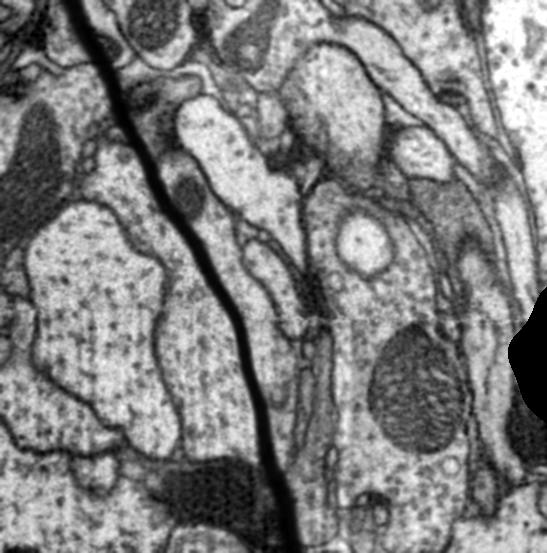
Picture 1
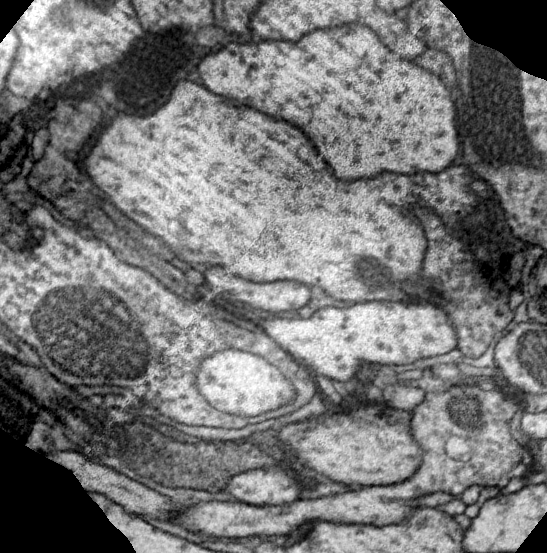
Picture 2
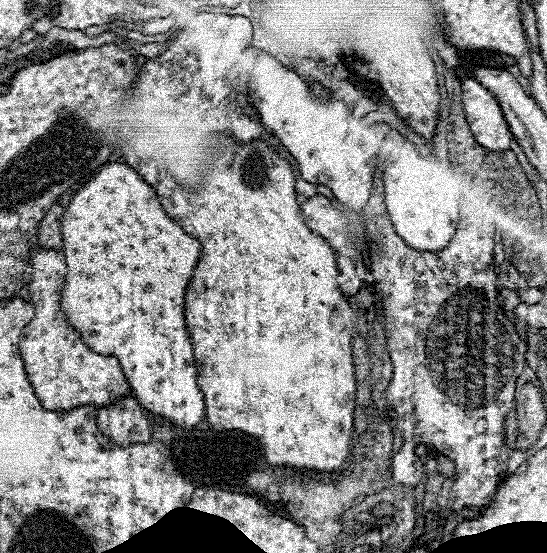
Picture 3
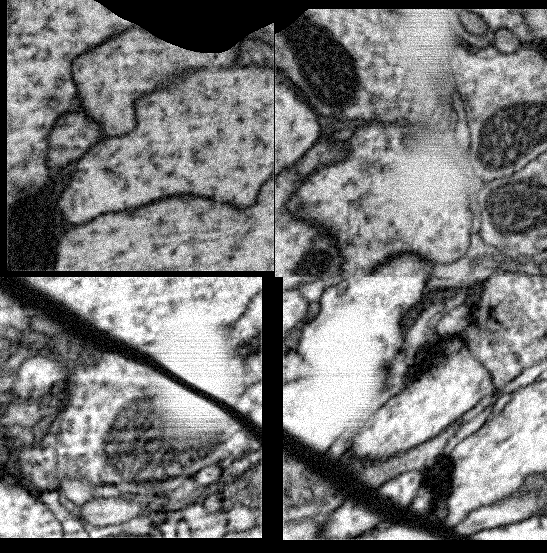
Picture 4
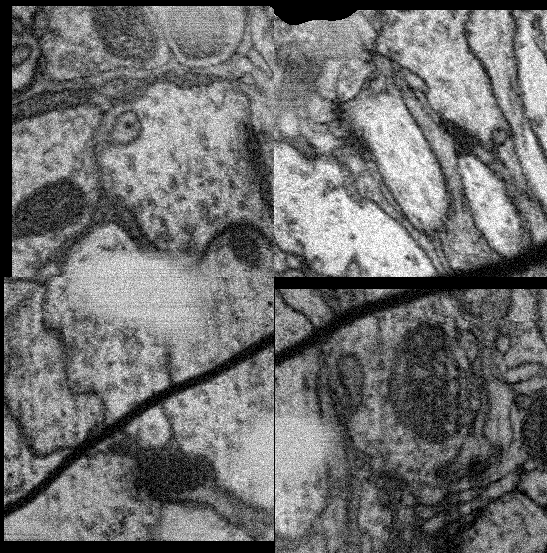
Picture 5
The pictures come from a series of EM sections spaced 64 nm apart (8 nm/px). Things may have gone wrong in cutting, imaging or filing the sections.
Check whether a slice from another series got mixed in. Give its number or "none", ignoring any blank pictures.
none

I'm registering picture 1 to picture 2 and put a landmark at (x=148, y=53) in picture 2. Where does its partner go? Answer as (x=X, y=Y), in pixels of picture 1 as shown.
(x=192, y=507)

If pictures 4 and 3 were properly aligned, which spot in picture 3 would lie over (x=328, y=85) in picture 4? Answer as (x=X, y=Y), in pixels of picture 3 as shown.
(x=82, y=152)

